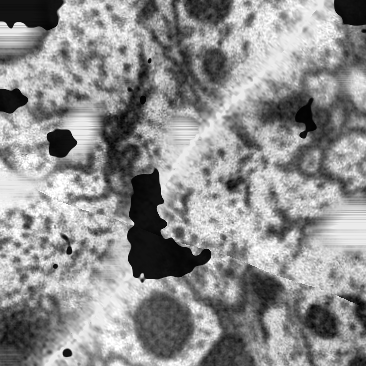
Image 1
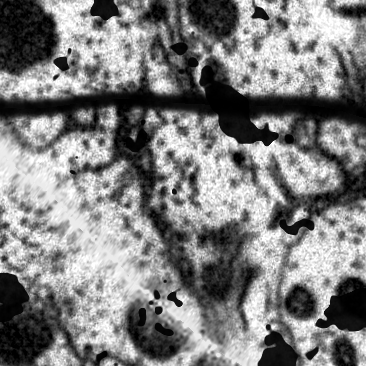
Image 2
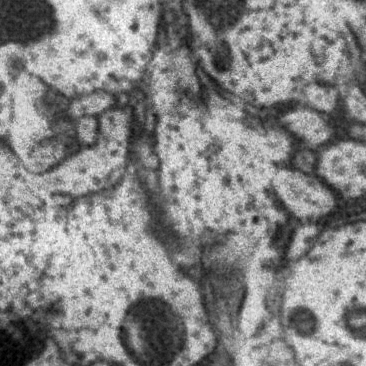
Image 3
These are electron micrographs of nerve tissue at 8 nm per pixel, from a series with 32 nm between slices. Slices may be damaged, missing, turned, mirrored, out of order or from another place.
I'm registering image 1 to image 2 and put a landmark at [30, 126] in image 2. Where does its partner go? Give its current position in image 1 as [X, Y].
[23, 161]

